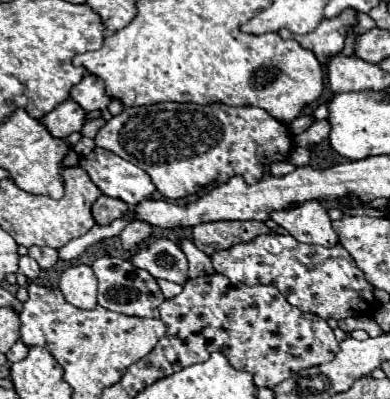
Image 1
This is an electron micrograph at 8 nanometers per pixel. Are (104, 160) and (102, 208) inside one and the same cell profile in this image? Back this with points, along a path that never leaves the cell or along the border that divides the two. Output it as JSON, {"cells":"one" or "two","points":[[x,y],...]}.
{"cells":"two","points":[[102,194],[108,195],[109,197],[114,197],[115,199],[121,199],[121,201],[124,201],[128,206],[130,206],[130,208]]}

